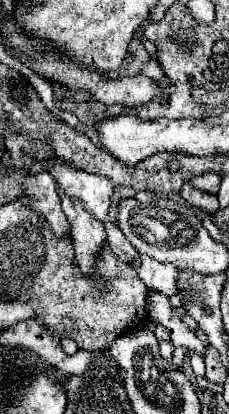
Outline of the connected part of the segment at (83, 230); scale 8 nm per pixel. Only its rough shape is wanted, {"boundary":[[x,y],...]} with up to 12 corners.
{"boundary":[[58,189],[70,221],[76,261],[94,273],[94,257],[106,243],[106,229],[80,201]]}

